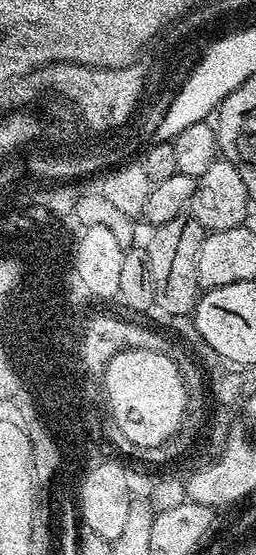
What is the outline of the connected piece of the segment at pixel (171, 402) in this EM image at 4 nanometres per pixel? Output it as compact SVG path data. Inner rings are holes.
M127 348L119 352L103 372L101 392L105 397L106 411L111 411L120 434L139 448L166 445L183 426L183 415L187 413L183 373L180 365L163 352L144 348Z

